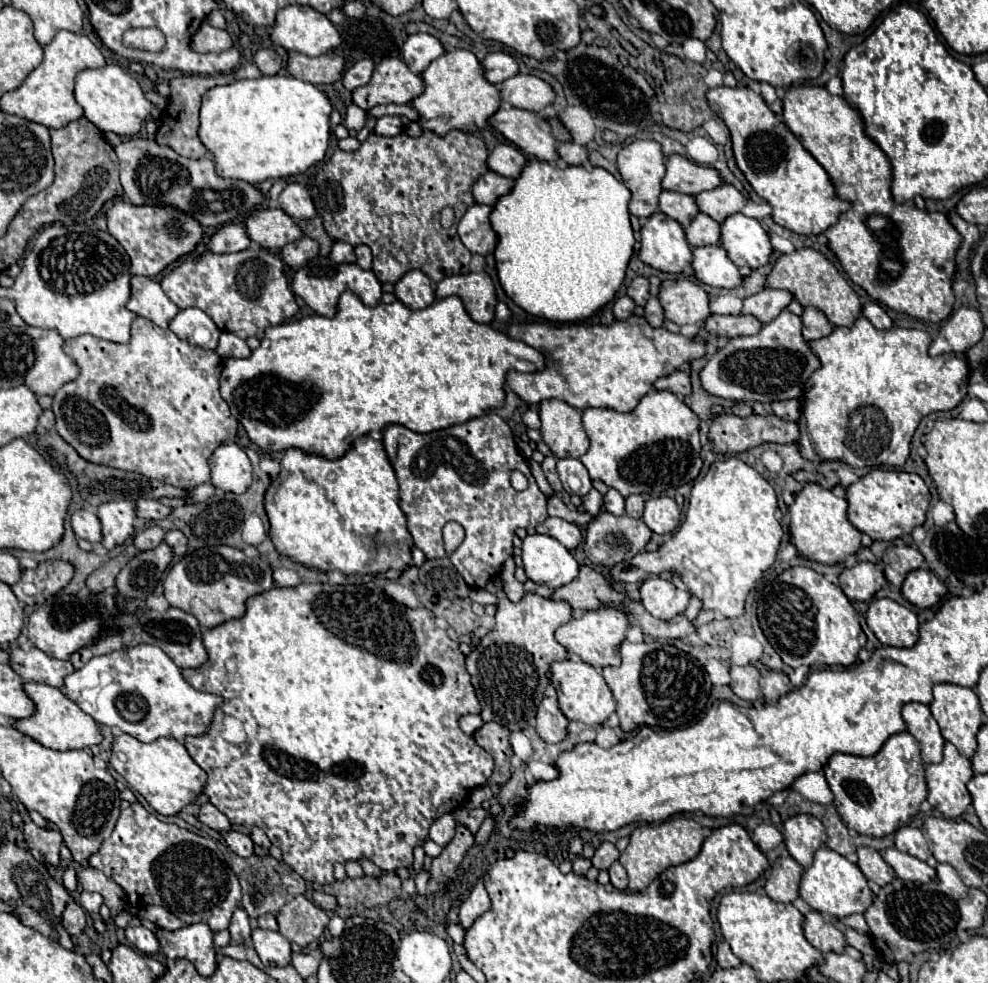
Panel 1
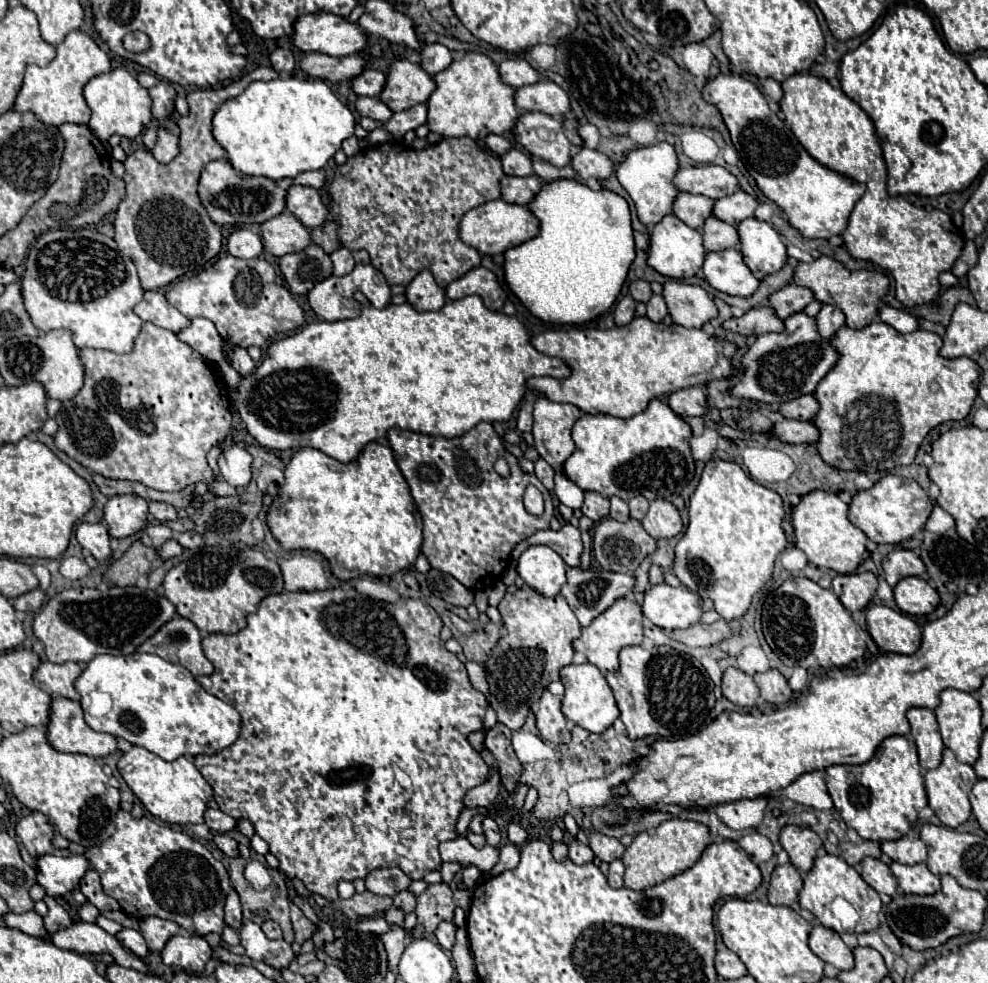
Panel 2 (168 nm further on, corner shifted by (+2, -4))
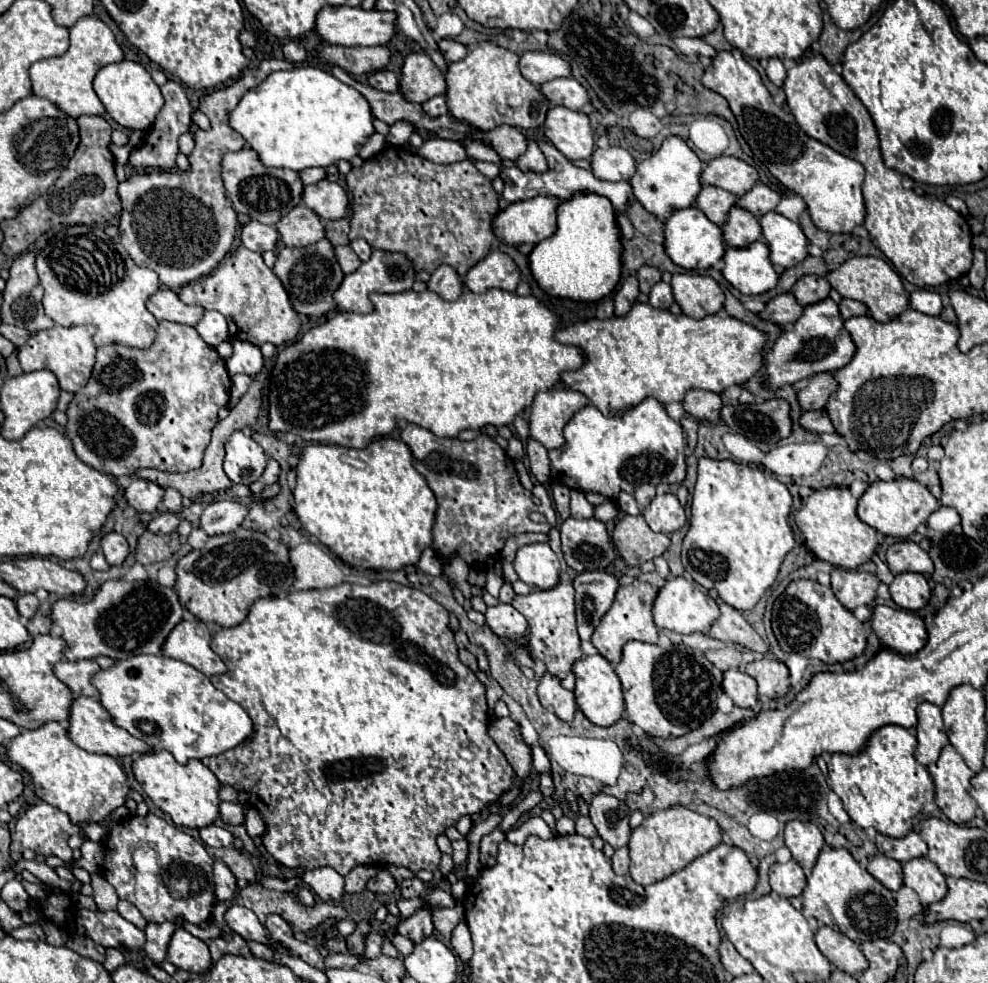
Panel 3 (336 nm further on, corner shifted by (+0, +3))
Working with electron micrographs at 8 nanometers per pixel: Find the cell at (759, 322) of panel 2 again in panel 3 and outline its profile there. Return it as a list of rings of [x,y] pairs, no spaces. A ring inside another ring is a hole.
[[[783,293],[783,295],[777,295],[775,299],[771,299],[765,309],[759,313],[761,319],[765,321],[771,321],[775,325],[781,325],[781,327],[787,327],[787,325],[793,325],[803,313],[803,307],[795,301],[793,295],[789,293]]]

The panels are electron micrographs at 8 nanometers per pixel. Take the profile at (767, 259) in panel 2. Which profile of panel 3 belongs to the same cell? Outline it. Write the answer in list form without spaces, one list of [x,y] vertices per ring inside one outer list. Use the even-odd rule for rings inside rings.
[[[769,211],[761,219],[763,239],[769,245],[769,261],[781,267],[795,267],[807,257],[807,239],[799,223]]]

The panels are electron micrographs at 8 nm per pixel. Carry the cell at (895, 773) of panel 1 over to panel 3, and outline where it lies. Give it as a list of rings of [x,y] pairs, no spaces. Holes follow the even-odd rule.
[[[885,725],[871,735],[861,755],[833,753],[829,757],[829,787],[839,795],[851,821],[861,825],[861,829],[875,827],[881,835],[905,837],[913,827],[913,817],[921,811],[921,799],[933,799],[933,779],[915,761],[915,747],[917,737],[909,729]]]

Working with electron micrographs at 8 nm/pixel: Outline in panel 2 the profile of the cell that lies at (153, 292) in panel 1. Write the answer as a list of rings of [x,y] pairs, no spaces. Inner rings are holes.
[[[149,290],[145,292],[143,302],[139,302],[135,306],[135,314],[145,320],[145,322],[153,322],[155,326],[167,328],[171,332],[179,332],[183,328],[187,328],[191,324],[191,320],[187,316],[183,316],[177,308],[173,308],[165,294],[159,290]]]

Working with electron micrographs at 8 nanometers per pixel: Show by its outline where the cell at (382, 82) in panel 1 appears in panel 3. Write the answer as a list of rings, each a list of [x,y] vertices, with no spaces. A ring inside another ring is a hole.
[[[409,53],[401,67],[399,93],[413,103],[425,103],[427,99],[445,93],[445,77],[429,59],[427,53]]]

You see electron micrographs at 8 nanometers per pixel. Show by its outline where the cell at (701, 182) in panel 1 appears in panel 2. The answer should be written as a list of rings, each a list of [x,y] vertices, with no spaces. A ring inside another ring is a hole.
[[[705,164],[705,166],[691,166],[681,168],[675,176],[675,186],[679,186],[681,192],[691,194],[703,194],[709,198],[723,198],[739,190],[739,180],[735,174],[731,174],[723,166]]]

